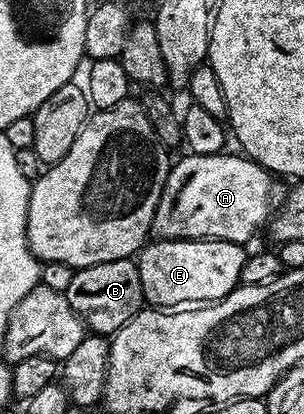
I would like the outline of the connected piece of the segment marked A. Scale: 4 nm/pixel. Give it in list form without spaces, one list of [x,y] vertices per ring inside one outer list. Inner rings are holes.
[[[221,152],[218,154],[193,154],[185,153],[185,158],[180,158],[171,163],[168,175],[166,176],[166,184],[162,188],[162,196],[158,200],[158,208],[152,217],[151,237],[156,240],[198,240],[199,238],[217,238],[218,240],[226,240],[227,242],[238,242],[248,244],[248,241],[255,236],[256,233],[265,229],[266,223],[271,219],[274,213],[274,205],[272,206],[272,181],[273,175],[257,162],[245,156],[243,153],[228,154],[229,152]]]

